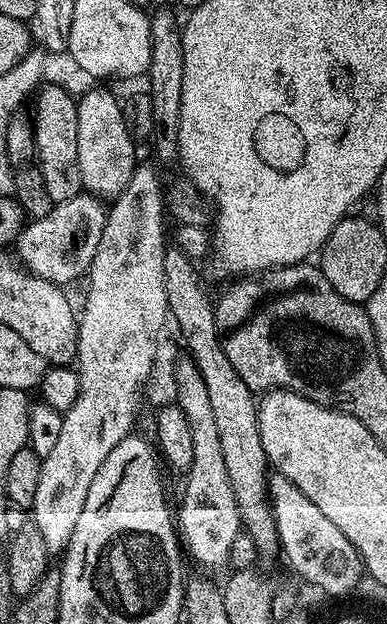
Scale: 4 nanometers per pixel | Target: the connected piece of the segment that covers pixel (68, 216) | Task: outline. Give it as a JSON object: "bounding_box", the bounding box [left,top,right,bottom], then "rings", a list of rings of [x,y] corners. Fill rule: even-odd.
{"bounding_box":[16,193,107,285],"rings":[[[83,193],[63,203],[55,203],[48,217],[30,219],[16,240],[16,258],[36,277],[59,285],[74,283],[89,272],[96,257],[96,245],[100,245],[100,233],[104,233],[107,204],[96,195]]]}

